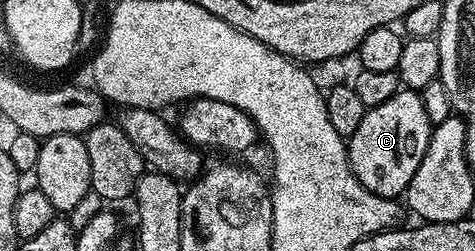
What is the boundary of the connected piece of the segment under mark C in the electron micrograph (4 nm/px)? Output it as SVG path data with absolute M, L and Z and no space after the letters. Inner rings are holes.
M400 89L384 105L369 108L364 121L360 121L360 129L352 133L346 148L352 173L364 189L385 199L398 199L412 181L412 173L420 169L420 161L424 161L431 130L421 94Z

